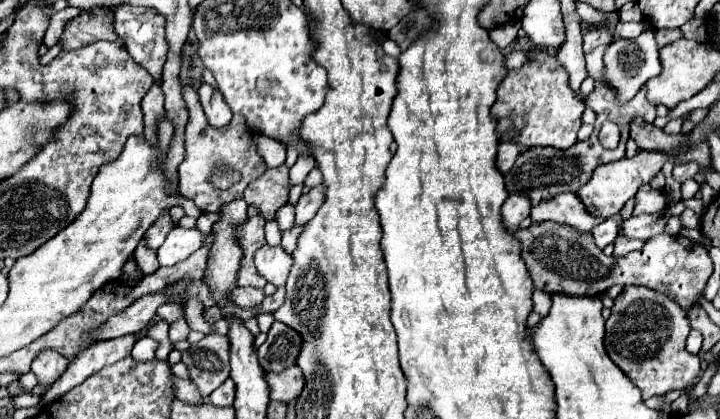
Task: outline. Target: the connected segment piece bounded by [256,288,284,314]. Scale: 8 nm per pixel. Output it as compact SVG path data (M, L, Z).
M278 288L272 296L264 298L264 302L258 306L256 314L262 314L262 312L274 312L274 310L280 306L282 300L284 300L284 288Z

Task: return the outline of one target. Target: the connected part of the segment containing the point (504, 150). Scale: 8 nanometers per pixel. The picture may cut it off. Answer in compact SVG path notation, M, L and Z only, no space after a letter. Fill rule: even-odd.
M510 140L500 142L500 148L498 148L498 168L502 172L512 170L512 166L514 166L516 158L520 156L520 152L522 152L522 146L518 146L518 144L510 142Z

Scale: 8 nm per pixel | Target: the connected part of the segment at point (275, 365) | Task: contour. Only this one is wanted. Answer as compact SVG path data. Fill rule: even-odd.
M274 322L266 342L258 348L258 362L266 370L286 370L288 366L296 364L296 354L300 352L300 334L288 330L288 326L282 326L280 322Z

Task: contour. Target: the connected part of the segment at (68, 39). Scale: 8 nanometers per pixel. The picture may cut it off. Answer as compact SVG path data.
M92 8L82 10L76 18L68 20L60 38L62 50L78 50L98 40L112 40L124 46L124 40L114 32L112 8Z

